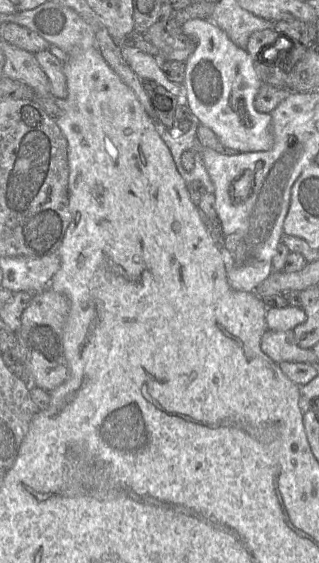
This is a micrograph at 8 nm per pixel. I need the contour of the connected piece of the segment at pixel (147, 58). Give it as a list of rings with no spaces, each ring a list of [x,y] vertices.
[[[121,47],[126,64],[141,80],[153,80],[178,98],[178,105],[187,105],[186,90],[182,84],[168,80],[160,69],[160,60],[136,48]]]

